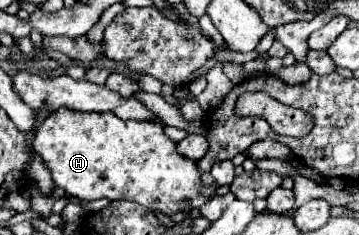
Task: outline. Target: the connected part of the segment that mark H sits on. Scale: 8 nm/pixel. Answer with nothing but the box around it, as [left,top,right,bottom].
[34,107,202,215]

